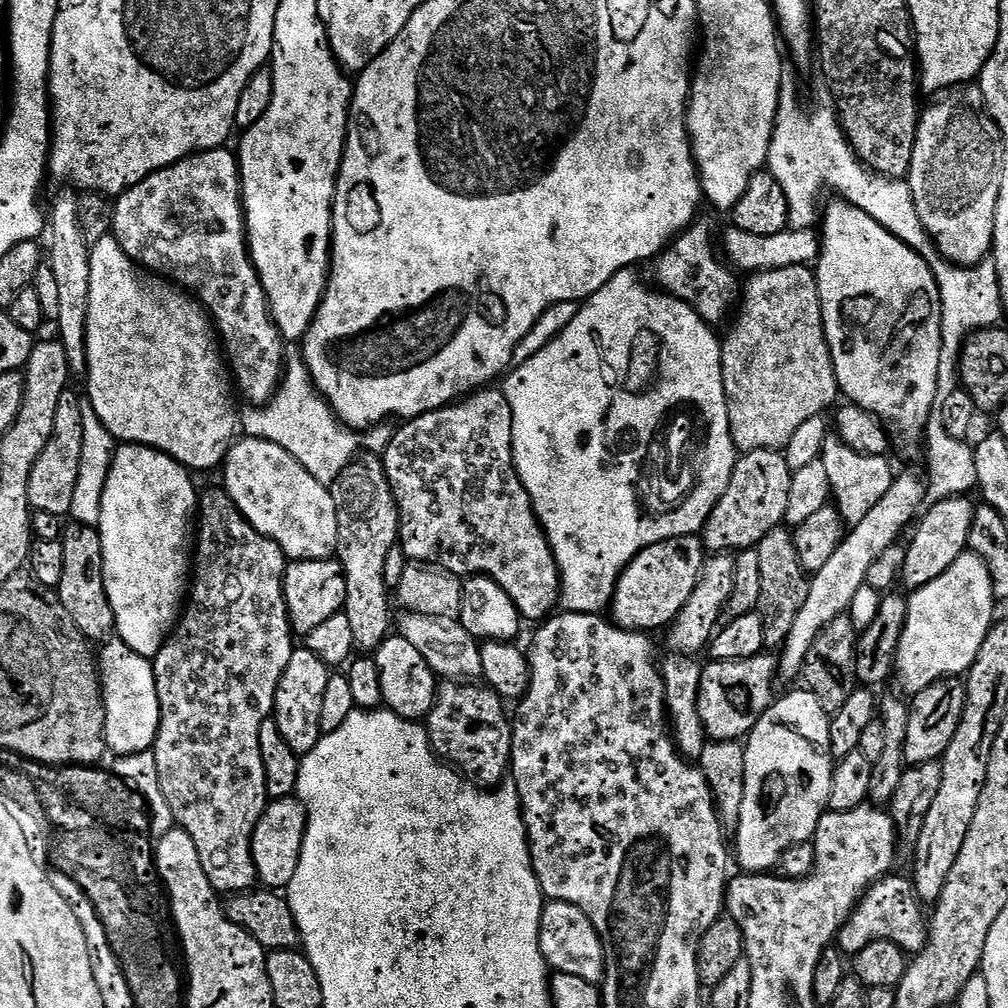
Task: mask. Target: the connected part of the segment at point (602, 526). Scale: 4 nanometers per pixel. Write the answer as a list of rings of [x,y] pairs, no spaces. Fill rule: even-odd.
[[[625,270],[614,274],[614,278],[610,278],[610,282],[602,286],[602,290],[589,296],[577,307],[574,322],[570,322],[570,326],[566,326],[562,334],[558,334],[545,348],[538,350],[534,358],[515,365],[502,380],[502,391],[510,402],[512,415],[513,462],[516,464],[522,486],[529,492],[533,510],[552,548],[553,558],[560,571],[558,604],[566,612],[603,613],[611,605],[612,595],[621,572],[642,549],[675,536],[697,535],[714,510],[718,498],[722,498],[722,494],[728,489],[728,477],[738,459],[736,447],[730,438],[730,418],[720,365],[721,341],[712,333],[715,332],[713,325],[704,321],[686,302],[669,296],[667,292],[657,290],[655,287],[647,288],[636,272],[639,271]],[[668,400],[681,400],[682,403],[688,404],[688,408],[684,404],[678,405],[676,417],[668,424],[668,437],[664,440],[664,456],[668,459],[668,464],[662,465],[660,472],[648,472],[645,476],[640,476],[640,467],[643,466],[644,459],[648,456],[648,447],[652,444],[652,431],[663,422],[664,407],[667,406]],[[668,495],[688,497],[677,506]],[[636,496],[656,497],[649,502],[648,508],[640,508],[640,500]]]

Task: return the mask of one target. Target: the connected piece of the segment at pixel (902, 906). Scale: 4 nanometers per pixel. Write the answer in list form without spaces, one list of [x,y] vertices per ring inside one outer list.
[[[889,874],[872,881],[872,885],[860,896],[856,909],[841,925],[834,944],[845,957],[858,955],[866,950],[866,946],[870,946],[870,942],[890,942],[898,945],[906,954],[915,954],[924,948],[924,941],[928,939],[925,909],[912,889],[911,879],[907,875],[896,875]]]

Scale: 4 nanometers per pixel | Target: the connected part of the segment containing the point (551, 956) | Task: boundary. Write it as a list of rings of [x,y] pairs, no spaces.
[[[548,900],[540,915],[540,949],[552,972],[575,974],[588,984],[599,985],[604,979],[604,947],[590,918],[570,902]]]

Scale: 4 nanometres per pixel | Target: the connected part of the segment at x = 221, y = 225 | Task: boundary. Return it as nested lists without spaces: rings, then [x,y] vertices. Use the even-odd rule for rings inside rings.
[[[221,146],[211,148],[209,152],[187,156],[185,160],[158,170],[133,188],[121,192],[115,201],[111,235],[141,268],[171,280],[199,299],[222,341],[222,352],[239,395],[244,395],[249,405],[259,406],[268,403],[280,386],[286,367],[286,344],[272,320],[264,287],[256,273],[252,253],[248,251],[248,226],[244,223],[244,202],[240,190],[240,165],[237,153],[228,150]]]

